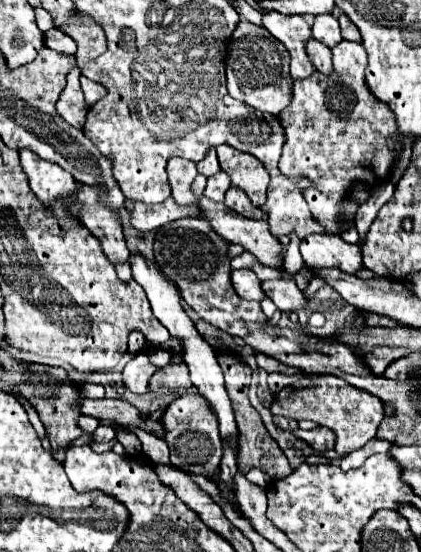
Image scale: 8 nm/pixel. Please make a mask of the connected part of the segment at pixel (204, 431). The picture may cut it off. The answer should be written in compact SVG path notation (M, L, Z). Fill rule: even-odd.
M189 393L183 397L177 397L161 417L161 423L167 429L165 441L171 449L171 463L179 469L201 473L205 477L211 477L219 469L221 461L221 437L217 431L217 419L213 419L213 413L209 411L209 403L201 399L197 393Z

